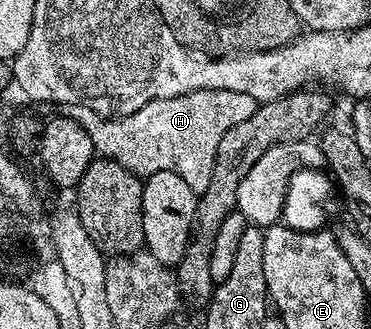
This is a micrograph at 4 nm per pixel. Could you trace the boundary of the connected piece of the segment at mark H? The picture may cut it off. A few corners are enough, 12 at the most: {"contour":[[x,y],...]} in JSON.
{"contour":[[195,89],[124,116],[63,106],[101,158],[174,171],[198,195],[242,91]]}

